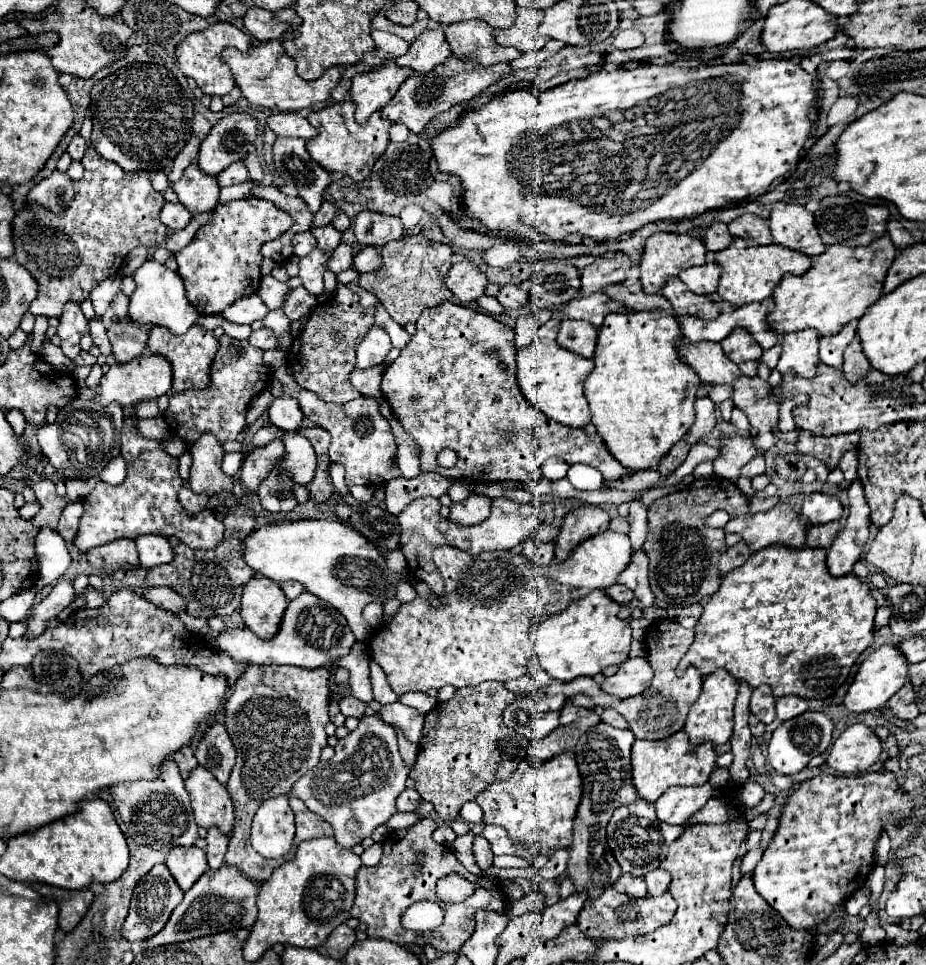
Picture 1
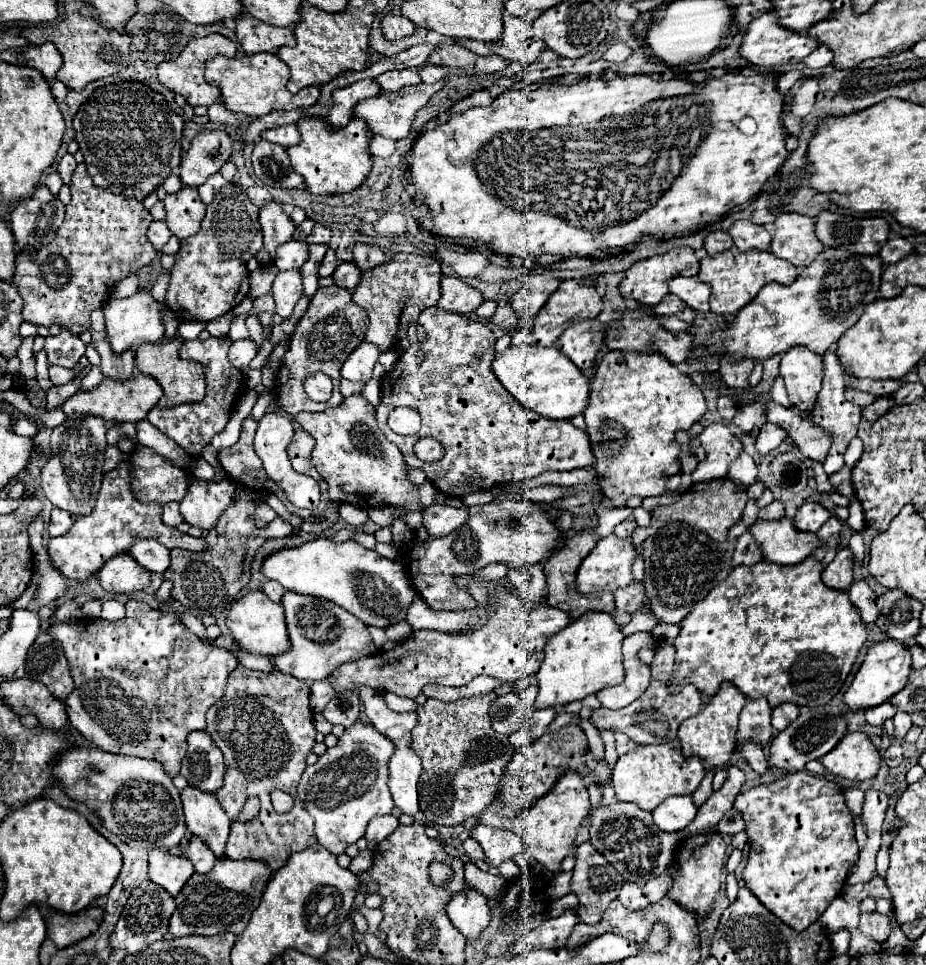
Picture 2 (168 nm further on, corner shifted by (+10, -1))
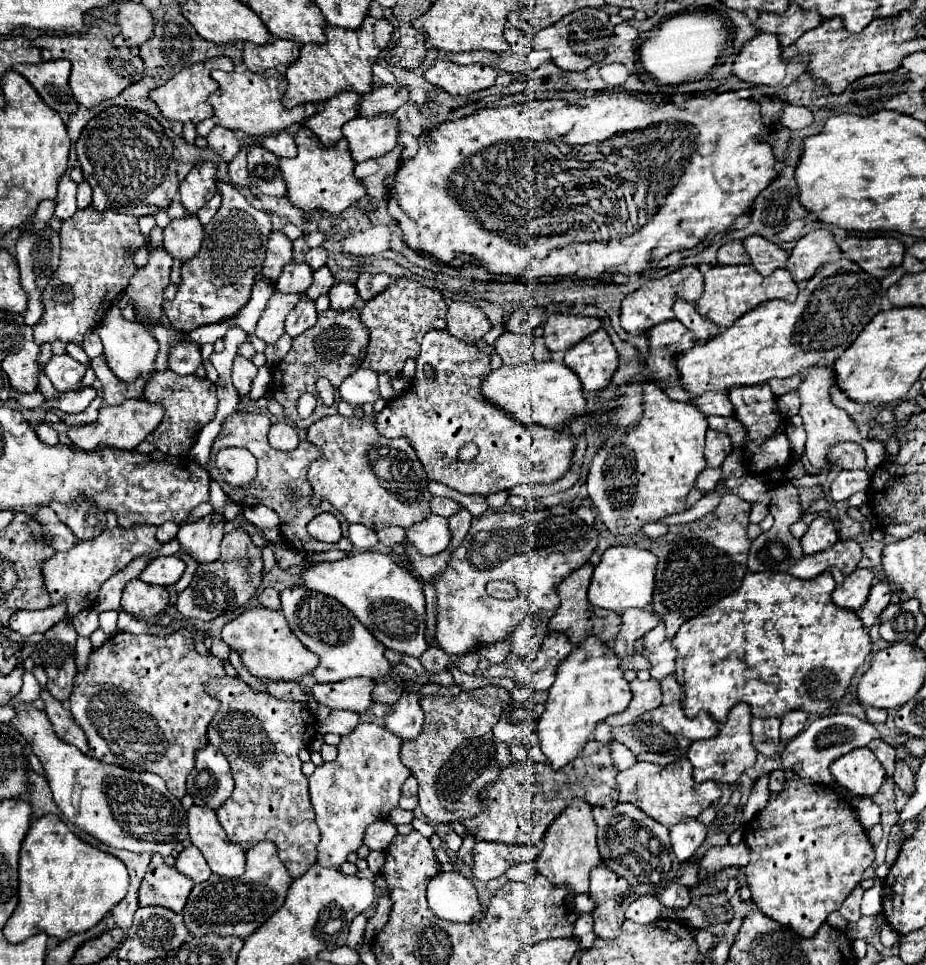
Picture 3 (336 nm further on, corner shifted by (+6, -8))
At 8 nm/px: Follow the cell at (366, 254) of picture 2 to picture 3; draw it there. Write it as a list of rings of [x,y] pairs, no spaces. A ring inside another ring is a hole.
[[[365,273],[365,275],[361,275],[361,277],[357,279],[355,287],[357,287],[359,299],[361,299],[361,301],[369,301],[369,299],[377,297],[379,293],[383,293],[391,283],[393,283],[393,277],[389,277],[389,275],[385,275],[385,273],[377,273],[377,275]]]

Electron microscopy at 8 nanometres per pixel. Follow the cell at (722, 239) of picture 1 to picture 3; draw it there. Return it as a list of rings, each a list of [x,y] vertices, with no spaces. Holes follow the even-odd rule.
[[[729,241],[717,251],[719,265],[749,265],[749,255],[741,241]]]

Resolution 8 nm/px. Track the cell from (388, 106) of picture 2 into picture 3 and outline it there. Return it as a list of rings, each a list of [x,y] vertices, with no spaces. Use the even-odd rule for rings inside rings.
[[[391,115],[373,119],[355,117],[345,123],[343,137],[349,141],[355,163],[387,155],[397,145],[397,119]]]

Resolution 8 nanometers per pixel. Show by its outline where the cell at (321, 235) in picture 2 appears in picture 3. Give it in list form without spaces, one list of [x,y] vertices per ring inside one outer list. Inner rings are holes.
[[[323,247],[309,249],[309,253],[305,255],[305,263],[307,263],[309,267],[313,267],[313,271],[319,269],[319,267],[323,267],[325,261],[327,261],[327,251],[325,251]]]

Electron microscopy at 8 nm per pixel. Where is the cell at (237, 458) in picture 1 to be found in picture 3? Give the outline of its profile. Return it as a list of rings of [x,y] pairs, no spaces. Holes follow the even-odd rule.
[[[301,295],[299,305],[291,311],[291,315],[285,321],[285,333],[291,337],[297,337],[297,335],[305,333],[315,321],[317,321],[315,303],[309,301],[305,295]]]

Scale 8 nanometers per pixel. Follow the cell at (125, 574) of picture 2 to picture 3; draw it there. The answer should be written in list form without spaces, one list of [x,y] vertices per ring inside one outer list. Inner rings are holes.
[[[133,579],[123,589],[121,607],[137,619],[149,619],[161,615],[169,605],[169,593],[165,587],[153,587]]]

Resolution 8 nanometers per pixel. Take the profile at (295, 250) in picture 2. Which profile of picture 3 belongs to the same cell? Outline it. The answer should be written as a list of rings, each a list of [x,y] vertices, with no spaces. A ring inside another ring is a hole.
[[[291,261],[283,269],[283,273],[281,273],[281,277],[279,277],[279,281],[277,281],[275,287],[281,293],[303,295],[307,291],[307,287],[309,287],[311,279],[313,279],[313,271],[311,271],[311,267],[307,263],[295,263],[295,261]]]

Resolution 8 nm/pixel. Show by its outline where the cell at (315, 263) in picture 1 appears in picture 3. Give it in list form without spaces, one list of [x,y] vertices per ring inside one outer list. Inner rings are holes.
[[[275,291],[269,299],[269,305],[265,307],[259,323],[257,323],[257,337],[263,339],[265,343],[273,345],[281,335],[283,335],[283,323],[285,317],[289,315],[291,309],[295,309],[295,305],[299,303],[299,295],[283,295],[279,291]]]

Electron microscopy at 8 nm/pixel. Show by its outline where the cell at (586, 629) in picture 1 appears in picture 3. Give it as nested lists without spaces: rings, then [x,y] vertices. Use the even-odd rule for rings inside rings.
[[[589,637],[581,647],[577,647],[557,669],[557,679],[549,689],[547,709],[537,725],[541,737],[541,749],[547,755],[551,767],[557,771],[577,759],[585,745],[593,741],[593,731],[597,723],[605,721],[609,715],[625,711],[631,703],[629,683],[623,679],[619,669],[619,659],[605,643]]]

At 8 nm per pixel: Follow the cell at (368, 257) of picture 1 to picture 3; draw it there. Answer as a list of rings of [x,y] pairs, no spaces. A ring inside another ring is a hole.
[[[337,283],[329,291],[329,301],[335,311],[347,311],[349,307],[355,305],[357,299],[359,297],[355,291],[355,285],[351,285],[351,283]]]

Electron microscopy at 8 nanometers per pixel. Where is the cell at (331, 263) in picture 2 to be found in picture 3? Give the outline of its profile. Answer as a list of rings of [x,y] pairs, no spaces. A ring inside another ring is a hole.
[[[321,267],[313,273],[313,283],[311,287],[305,291],[305,297],[309,297],[309,301],[317,301],[319,295],[327,295],[329,289],[335,285],[333,275],[329,273],[327,267]]]

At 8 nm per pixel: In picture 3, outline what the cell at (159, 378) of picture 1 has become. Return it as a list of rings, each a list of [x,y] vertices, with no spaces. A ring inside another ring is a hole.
[[[129,399],[115,407],[101,407],[99,419],[93,425],[69,427],[69,439],[83,451],[95,451],[99,445],[115,447],[115,449],[135,449],[141,441],[145,441],[161,423],[163,411],[161,407],[147,403],[145,399]]]

